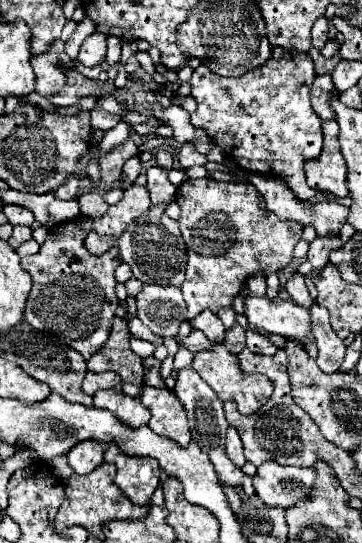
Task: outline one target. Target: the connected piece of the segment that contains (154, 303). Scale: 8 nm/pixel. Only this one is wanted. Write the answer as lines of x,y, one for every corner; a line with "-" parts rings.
143,284
135,296
137,316
157,336
177,336
179,326
186,321
186,303
177,286

